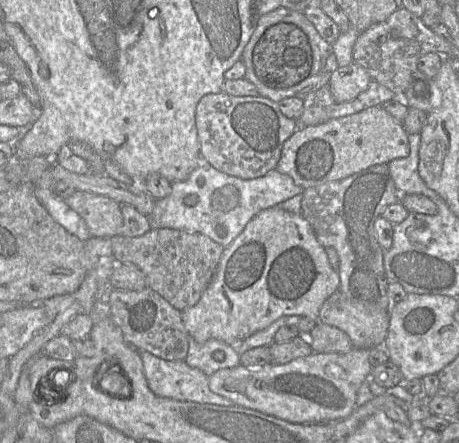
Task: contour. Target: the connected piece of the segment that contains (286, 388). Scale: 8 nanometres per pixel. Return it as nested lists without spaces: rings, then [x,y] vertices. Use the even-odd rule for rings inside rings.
[[[353,349],[347,353],[312,353],[290,361],[287,364],[275,363],[261,368],[221,369],[208,377],[210,390],[231,400],[235,405],[259,411],[295,424],[322,424],[349,417],[356,408],[357,393],[365,380],[369,380],[372,366],[369,349]]]

